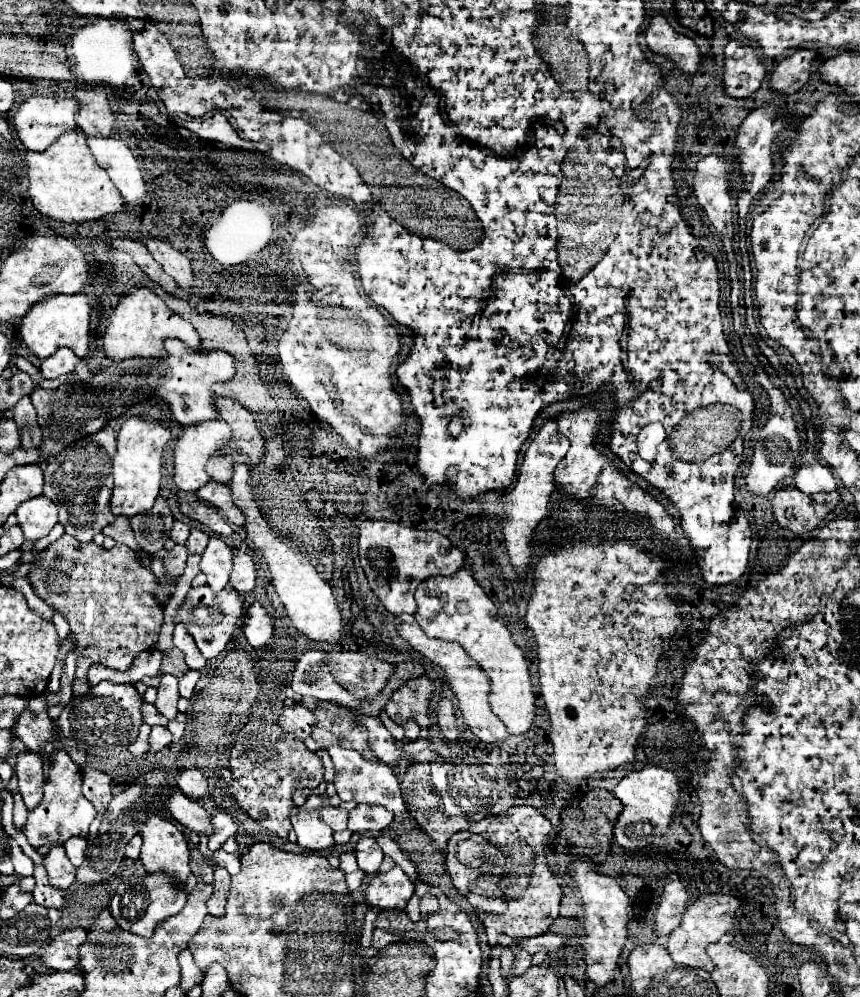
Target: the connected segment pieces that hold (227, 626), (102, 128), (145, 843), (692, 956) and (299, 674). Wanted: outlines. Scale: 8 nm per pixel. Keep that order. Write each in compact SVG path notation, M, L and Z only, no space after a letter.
M208 584L192 588L184 600L184 604L180 606L178 612L178 622L184 622L188 626L188 632L194 636L196 646L200 648L202 656L206 660L210 658L218 658L228 642L240 632L242 622L244 622L244 598L240 594L236 594L236 590L232 588L224 588L222 592L212 592Z
M94 88L82 94L75 121L86 136L110 138L116 134L114 130L116 112L112 110L104 88Z
M150 814L138 828L138 834L142 836L140 862L146 872L164 872L178 884L186 884L190 876L190 850L176 824L160 818L158 814Z
M704 892L704 896L700 896L692 906L686 908L684 912L684 920L678 928L670 933L668 940L668 950L670 956L676 964L684 964L684 966L692 966L692 968L704 968L704 950L708 944L718 942L724 934L728 934L729 929L736 922L736 910L740 907L740 900L728 894L720 894L720 892Z
M308 650L296 660L290 688L300 696L312 696L316 700L336 700L338 704L358 708L362 700L354 694L348 694L348 690L344 690L332 678L326 662L322 658L312 658L312 652L318 650Z

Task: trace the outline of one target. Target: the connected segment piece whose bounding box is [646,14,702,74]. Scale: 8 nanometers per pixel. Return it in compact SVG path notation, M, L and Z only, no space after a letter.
M662 14L650 20L650 26L646 28L646 44L654 52L672 58L686 74L694 74L700 68L702 54L698 52L696 42L690 36L678 34Z

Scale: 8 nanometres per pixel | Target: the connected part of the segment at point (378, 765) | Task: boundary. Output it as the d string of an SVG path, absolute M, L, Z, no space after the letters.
M330 746L328 754L334 760L334 768L336 768L334 786L336 786L336 792L342 800L380 804L380 806L388 808L390 812L402 812L406 808L404 800L402 800L400 780L396 778L394 770L388 764L384 764L380 760L366 760L356 750L346 750L340 746Z

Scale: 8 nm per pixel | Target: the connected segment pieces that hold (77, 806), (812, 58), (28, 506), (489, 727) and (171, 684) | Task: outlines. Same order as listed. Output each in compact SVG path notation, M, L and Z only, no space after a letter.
M56 750L52 754L50 780L44 786L44 798L32 812L28 812L26 826L22 828L28 842L34 848L38 848L44 844L52 844L56 840L66 842L72 836L88 838L88 826L92 824L94 818L96 818L96 808L82 794L82 768L64 750Z
M796 50L792 56L784 58L776 70L772 72L772 80L770 80L770 88L790 96L794 92L798 92L812 76L814 66L816 66L816 52L814 50Z
M42 494L22 502L16 510L16 516L18 516L18 524L24 530L26 540L38 540L46 536L58 522L58 506L54 500Z
M400 624L400 636L420 654L424 654L428 660L432 660L434 664L442 666L446 672L446 678L450 682L452 692L458 698L458 708L462 712L462 718L466 722L466 726L474 732L474 736L482 742L500 742L504 738L508 738L508 728L500 722L500 718L496 718L496 714L492 714L492 708L488 706L488 694L490 694L490 682L488 682L488 674L484 674L484 670L480 670L480 666L476 666L476 662L472 662L472 658L468 658L468 654L464 654L464 648L456 642L444 642L444 640L436 640L436 638L428 638L420 626L414 624Z
M162 674L160 676L160 686L158 686L158 700L154 702L154 706L168 718L174 720L178 714L178 680L172 674Z

